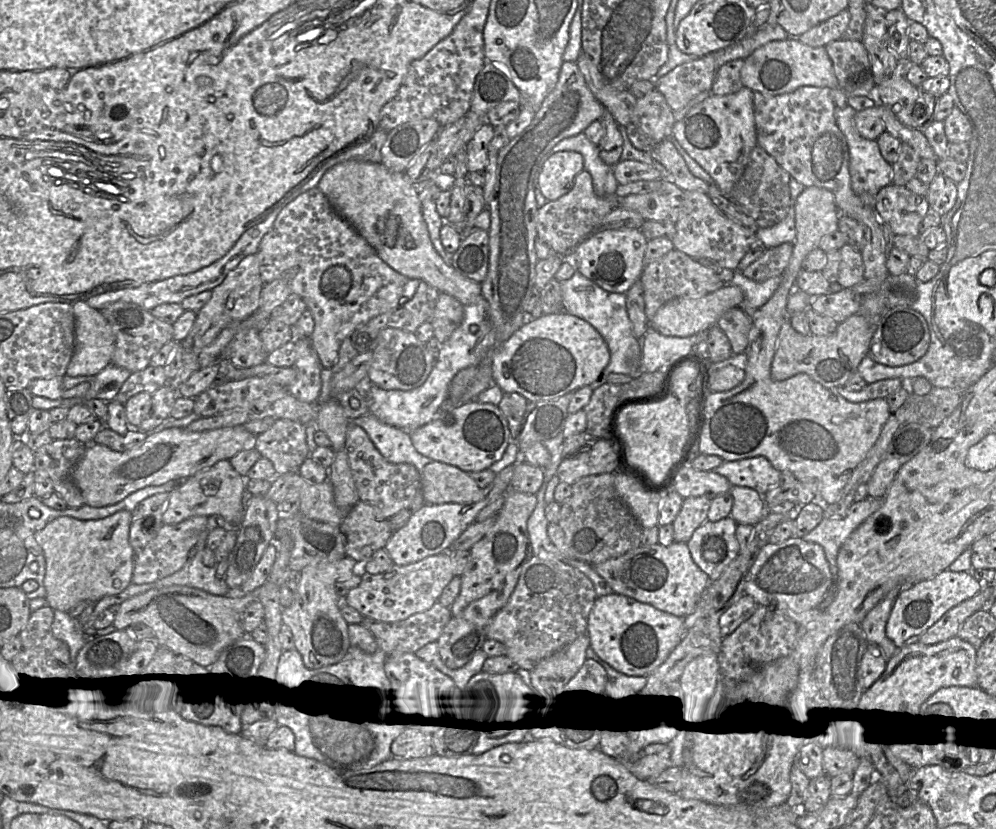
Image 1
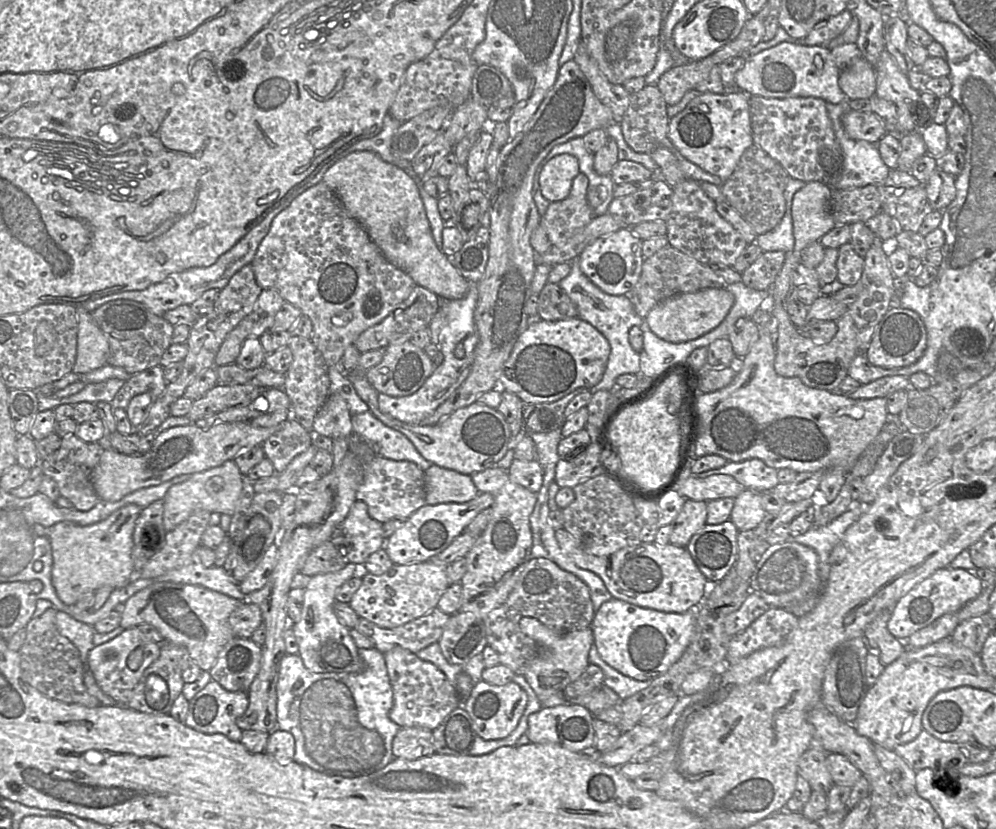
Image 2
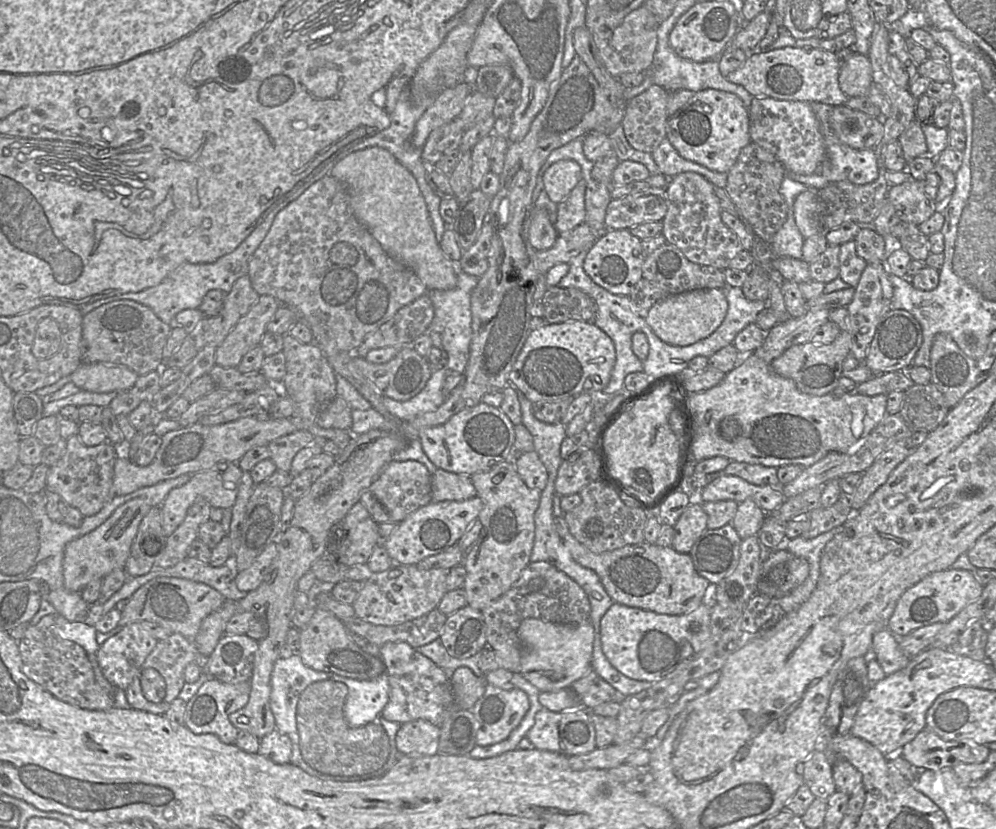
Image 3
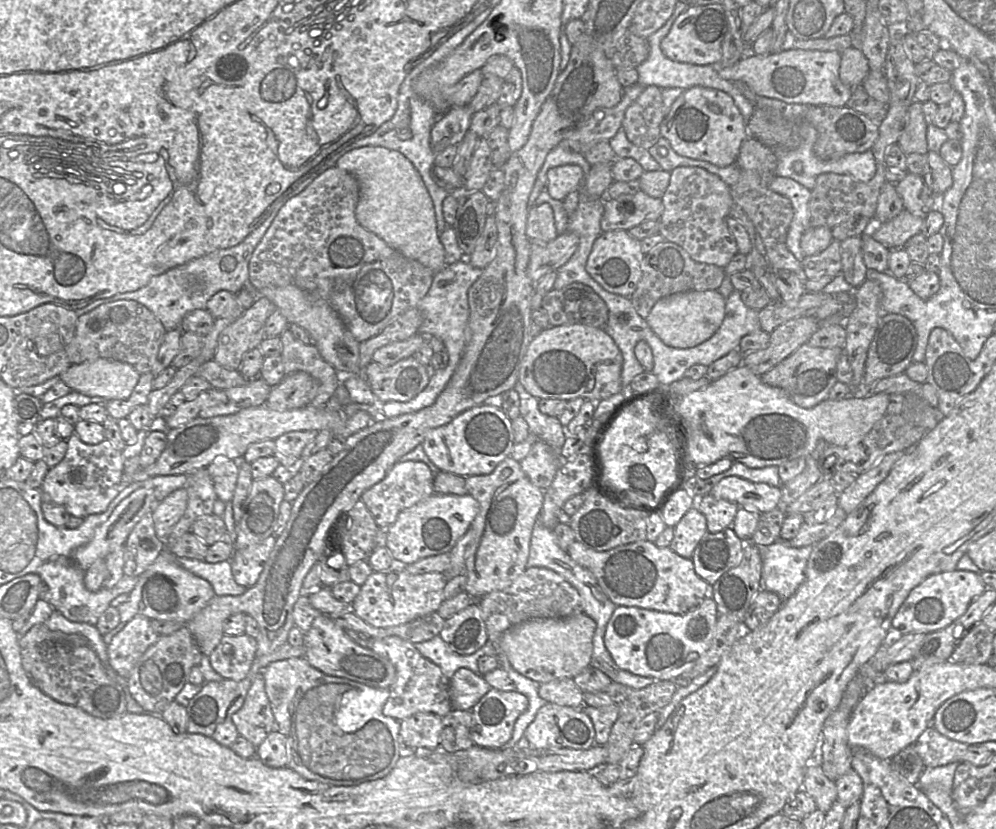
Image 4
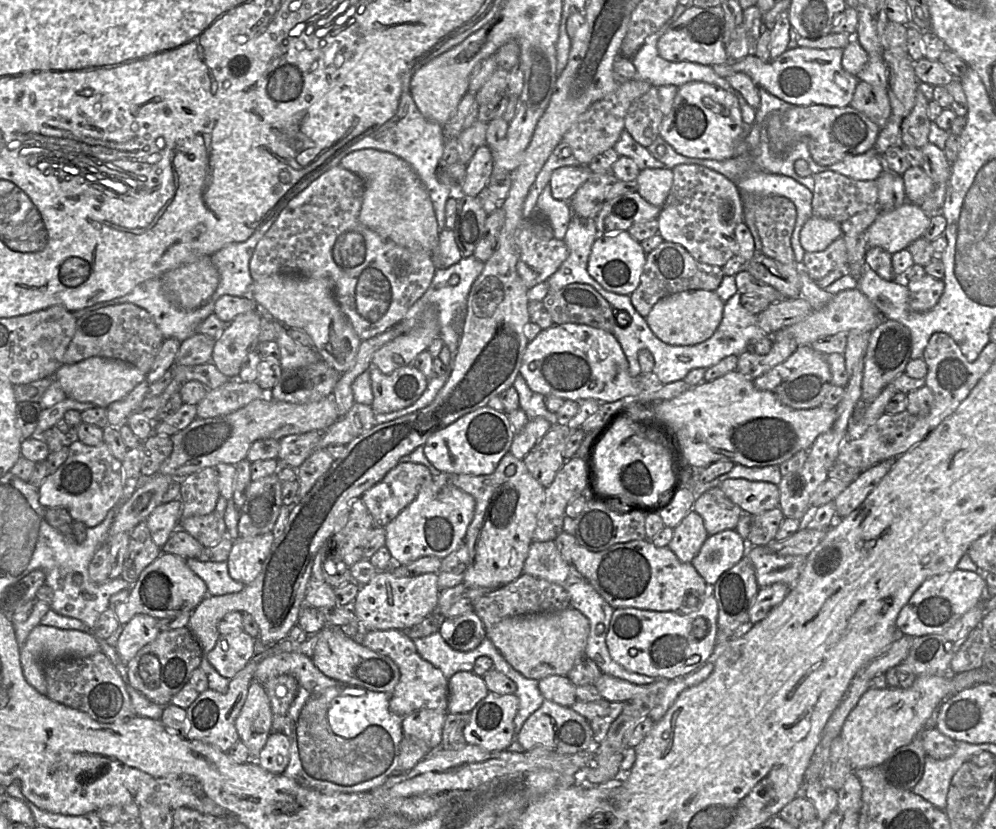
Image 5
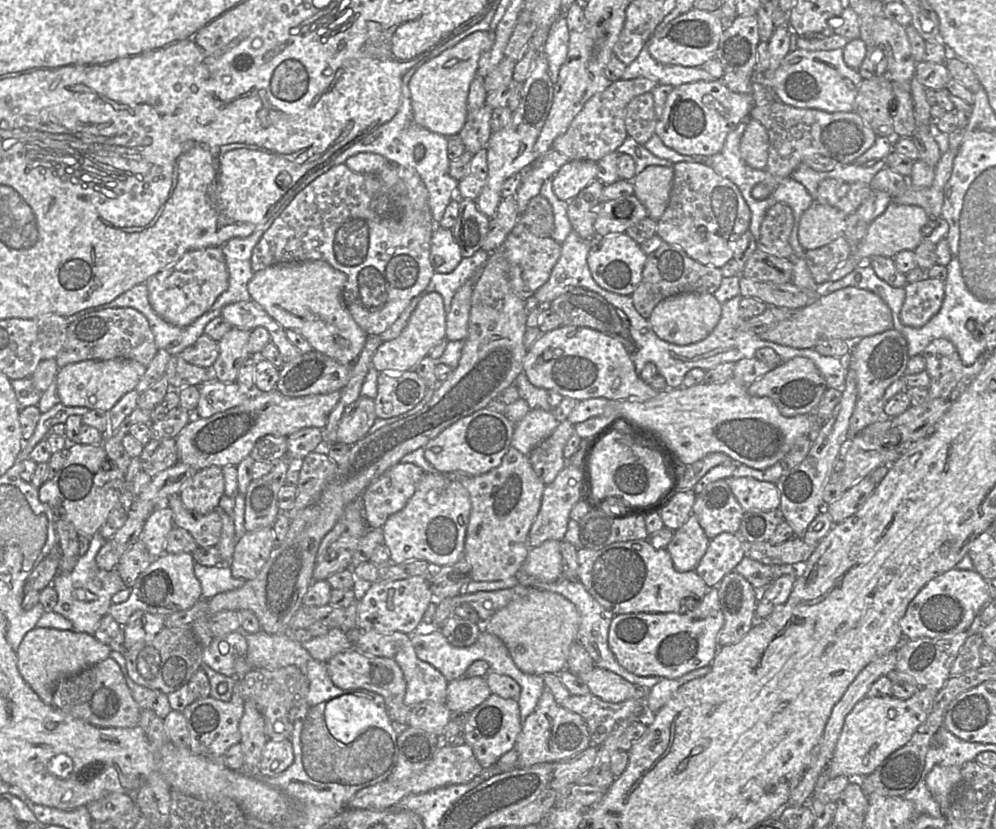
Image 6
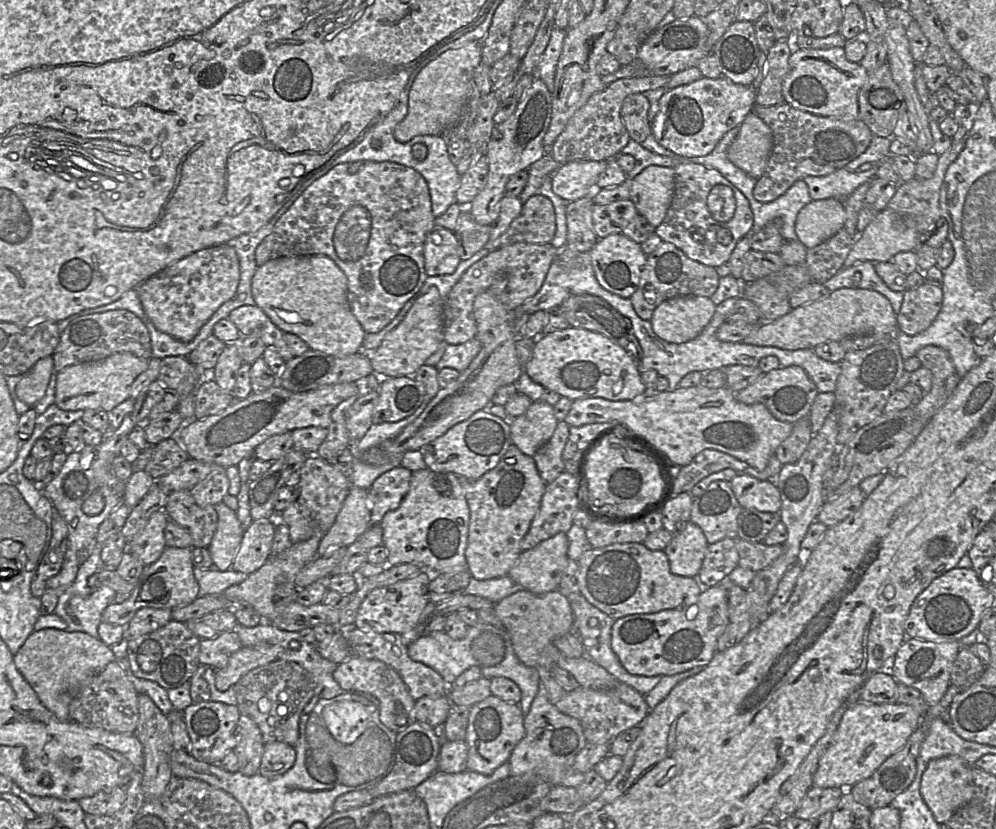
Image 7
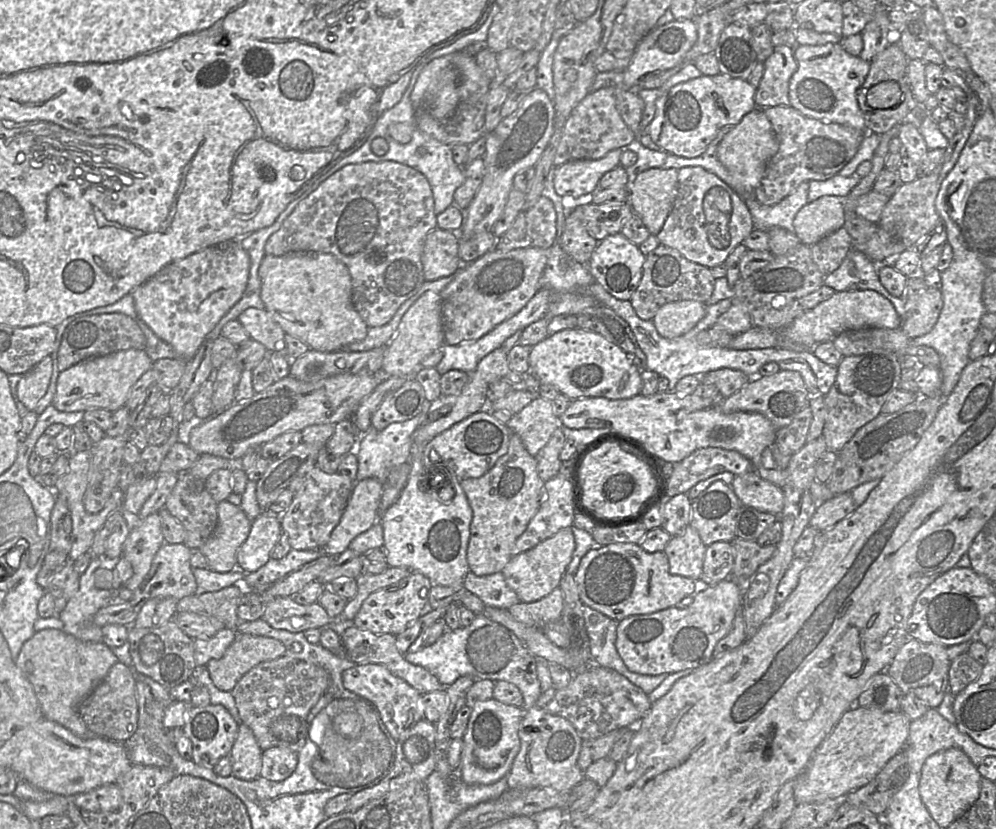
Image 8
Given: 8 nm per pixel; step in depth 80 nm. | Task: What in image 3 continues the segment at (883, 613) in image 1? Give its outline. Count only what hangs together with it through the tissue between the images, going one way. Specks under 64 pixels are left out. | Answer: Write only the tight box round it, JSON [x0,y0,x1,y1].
[871,628,910,675]

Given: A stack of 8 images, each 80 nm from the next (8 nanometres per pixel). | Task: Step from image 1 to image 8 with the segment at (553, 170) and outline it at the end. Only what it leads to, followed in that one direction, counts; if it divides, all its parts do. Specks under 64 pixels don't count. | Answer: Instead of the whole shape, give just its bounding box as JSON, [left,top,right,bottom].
[554,149,622,205]

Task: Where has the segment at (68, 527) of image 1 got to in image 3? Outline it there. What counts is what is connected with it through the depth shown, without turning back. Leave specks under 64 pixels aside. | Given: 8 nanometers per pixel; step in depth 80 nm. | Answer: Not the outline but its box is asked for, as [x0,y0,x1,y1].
[64,497,150,591]

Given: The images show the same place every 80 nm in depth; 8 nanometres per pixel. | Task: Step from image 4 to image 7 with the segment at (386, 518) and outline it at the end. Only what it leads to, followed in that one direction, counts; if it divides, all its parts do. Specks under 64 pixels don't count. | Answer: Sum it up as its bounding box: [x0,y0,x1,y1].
[368,467,412,524]

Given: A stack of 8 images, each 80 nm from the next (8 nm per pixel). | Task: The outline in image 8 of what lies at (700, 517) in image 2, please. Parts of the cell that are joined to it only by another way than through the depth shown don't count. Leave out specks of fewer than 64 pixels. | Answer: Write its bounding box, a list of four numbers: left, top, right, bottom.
[664,525,706,581]

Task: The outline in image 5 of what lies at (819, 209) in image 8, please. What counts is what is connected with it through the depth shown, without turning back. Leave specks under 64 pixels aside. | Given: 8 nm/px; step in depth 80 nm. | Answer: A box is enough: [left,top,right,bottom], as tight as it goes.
[800,216,841,252]

